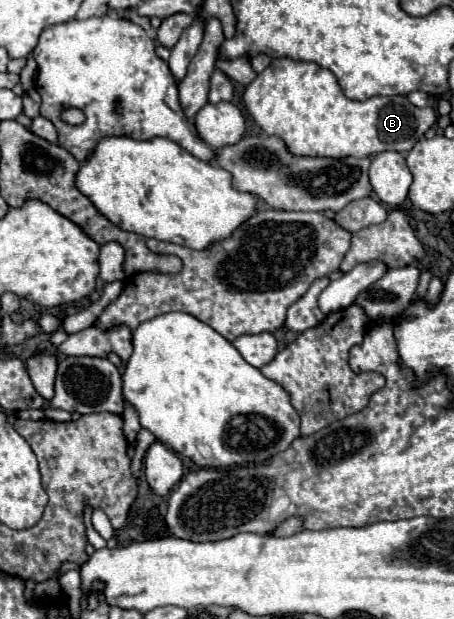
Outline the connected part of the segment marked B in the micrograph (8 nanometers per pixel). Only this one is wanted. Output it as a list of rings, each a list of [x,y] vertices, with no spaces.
[[[276,58],[270,66],[258,74],[244,92],[244,102],[254,122],[268,134],[286,142],[290,154],[318,156],[318,158],[346,158],[346,156],[374,156],[384,150],[408,152],[424,136],[424,132],[436,122],[436,110],[432,106],[416,108],[406,96],[372,96],[364,102],[348,100],[336,76],[330,70],[320,68],[314,62],[296,62],[292,58]]]

